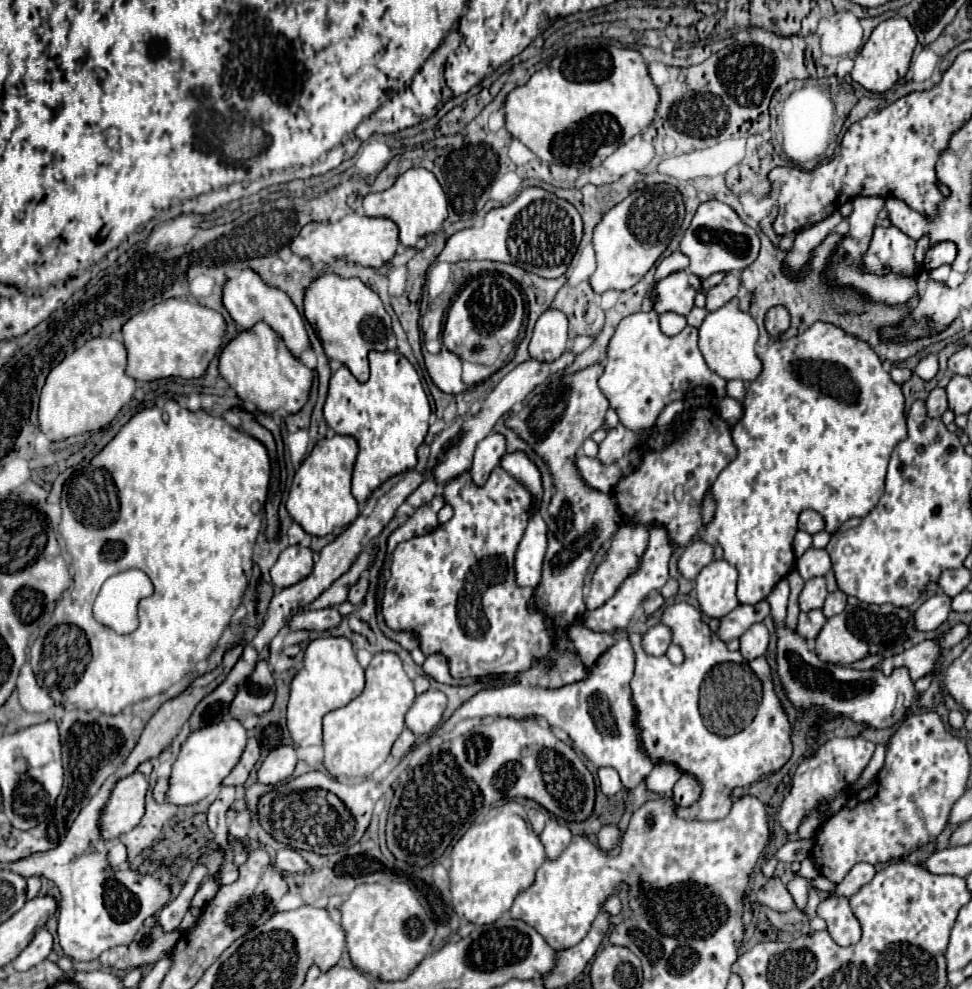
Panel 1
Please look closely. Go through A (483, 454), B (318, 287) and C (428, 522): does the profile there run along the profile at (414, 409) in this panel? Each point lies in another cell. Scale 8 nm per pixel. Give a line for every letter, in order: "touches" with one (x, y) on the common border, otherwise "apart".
A: apart
B: touches (368, 366)
C: apart

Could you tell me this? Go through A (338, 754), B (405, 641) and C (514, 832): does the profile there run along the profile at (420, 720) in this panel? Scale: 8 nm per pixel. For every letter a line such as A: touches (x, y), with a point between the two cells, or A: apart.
A: touches (406, 713)
B: apart
C: apart

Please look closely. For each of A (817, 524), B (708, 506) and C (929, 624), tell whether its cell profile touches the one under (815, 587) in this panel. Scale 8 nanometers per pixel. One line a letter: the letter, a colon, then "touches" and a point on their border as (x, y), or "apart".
A: apart
B: apart
C: apart

